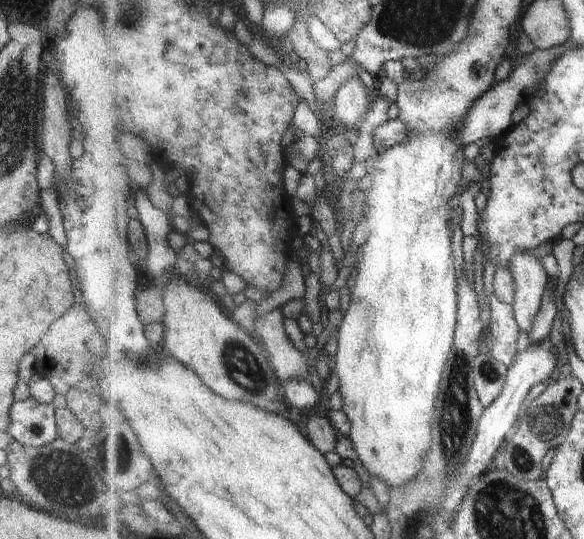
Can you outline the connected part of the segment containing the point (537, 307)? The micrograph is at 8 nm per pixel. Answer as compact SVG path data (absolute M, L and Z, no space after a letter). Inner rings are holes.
M519 252L513 259L512 269L517 281L515 316L521 327L520 350L533 343L530 337L535 323L543 309L543 299L553 279L548 276L546 267L536 257L536 253Z

